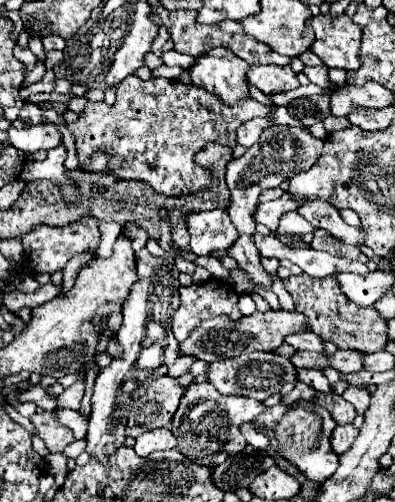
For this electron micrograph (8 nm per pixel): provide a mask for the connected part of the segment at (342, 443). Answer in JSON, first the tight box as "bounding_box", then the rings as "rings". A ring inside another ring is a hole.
{"bounding_box":[330,425,358,455],"rings":[[[338,425],[338,427],[332,431],[332,439],[330,439],[332,449],[334,449],[338,455],[344,453],[344,451],[348,451],[350,445],[354,443],[356,435],[358,435],[358,429],[356,429],[354,425]]]}

